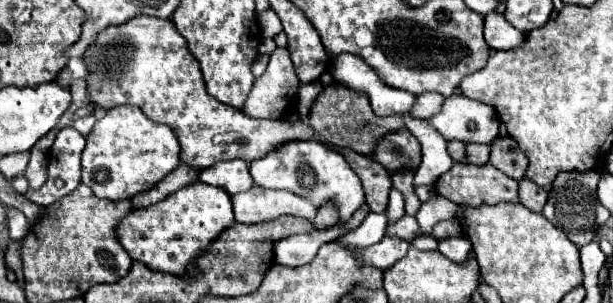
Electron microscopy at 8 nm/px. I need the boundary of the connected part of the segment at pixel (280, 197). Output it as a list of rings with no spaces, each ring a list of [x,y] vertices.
[[[253,185],[249,191],[233,195],[231,201],[237,223],[263,223],[281,215],[313,219],[317,213],[317,207],[299,195],[289,191],[269,191],[257,185]]]

